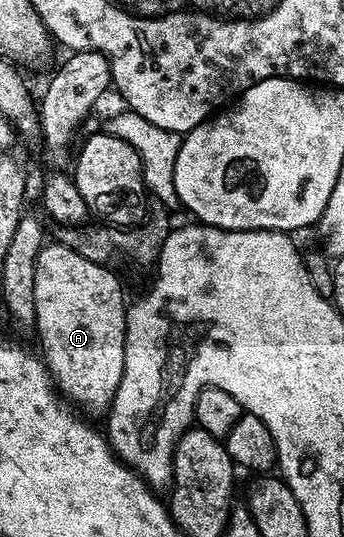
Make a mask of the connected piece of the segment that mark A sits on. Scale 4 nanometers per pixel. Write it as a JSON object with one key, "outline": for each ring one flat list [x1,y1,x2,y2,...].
{"outline":[[56,242,48,243,37,254,33,298,35,332,39,336,40,346,43,347,41,356,51,372,56,389,84,413,102,413,110,405,111,399,117,394,125,362,125,326,129,304,128,301,123,301,123,288,109,269,111,268,83,258,77,250,67,249,65,245]]}

